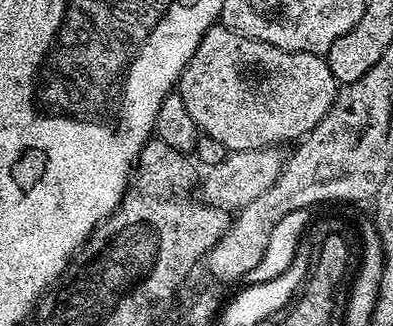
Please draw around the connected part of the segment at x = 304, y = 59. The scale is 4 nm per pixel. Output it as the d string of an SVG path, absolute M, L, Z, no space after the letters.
M216 25L210 27L201 37L201 41L197 45L197 49L193 53L193 57L189 57L189 61L185 65L185 69L179 75L177 84L177 94L185 101L189 114L193 116L193 121L198 125L203 135L213 137L215 141L221 141L221 145L225 145L228 152L233 151L256 151L262 147L275 147L283 145L279 143L287 143L298 141L321 121L321 117L325 117L325 113L329 113L329 109L333 105L337 94L337 84L333 73L329 69L326 58L322 55L310 55L309 53L301 53L300 51L286 51L285 49L277 49L268 43L262 43L256 39L251 39L248 35L240 35L237 31L232 31L230 27Z

